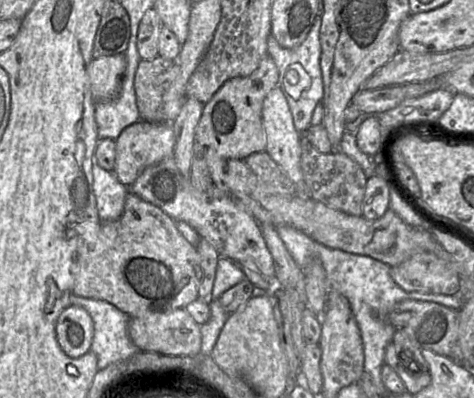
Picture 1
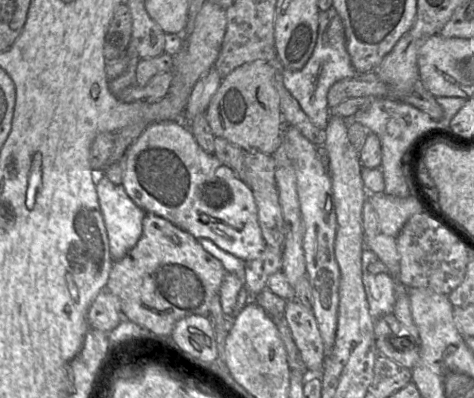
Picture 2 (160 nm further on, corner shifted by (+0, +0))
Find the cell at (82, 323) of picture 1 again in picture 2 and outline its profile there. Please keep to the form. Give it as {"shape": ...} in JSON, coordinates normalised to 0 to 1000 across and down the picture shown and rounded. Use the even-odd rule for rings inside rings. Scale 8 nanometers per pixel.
{"shape":[[[219,726],[192,764],[184,804],[198,827],[230,837],[257,804],[253,754]]]}

